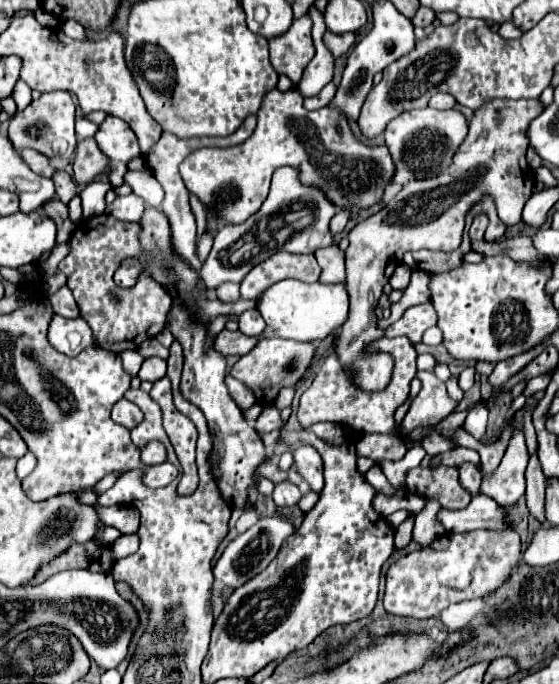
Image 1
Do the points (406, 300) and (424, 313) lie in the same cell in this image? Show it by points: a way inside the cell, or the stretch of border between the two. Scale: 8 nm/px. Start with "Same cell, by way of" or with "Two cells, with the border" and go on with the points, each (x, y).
Two cells, with the border (385, 330), (390, 324), (394, 324), (396, 320), (399, 320), (409, 307), (430, 302)

